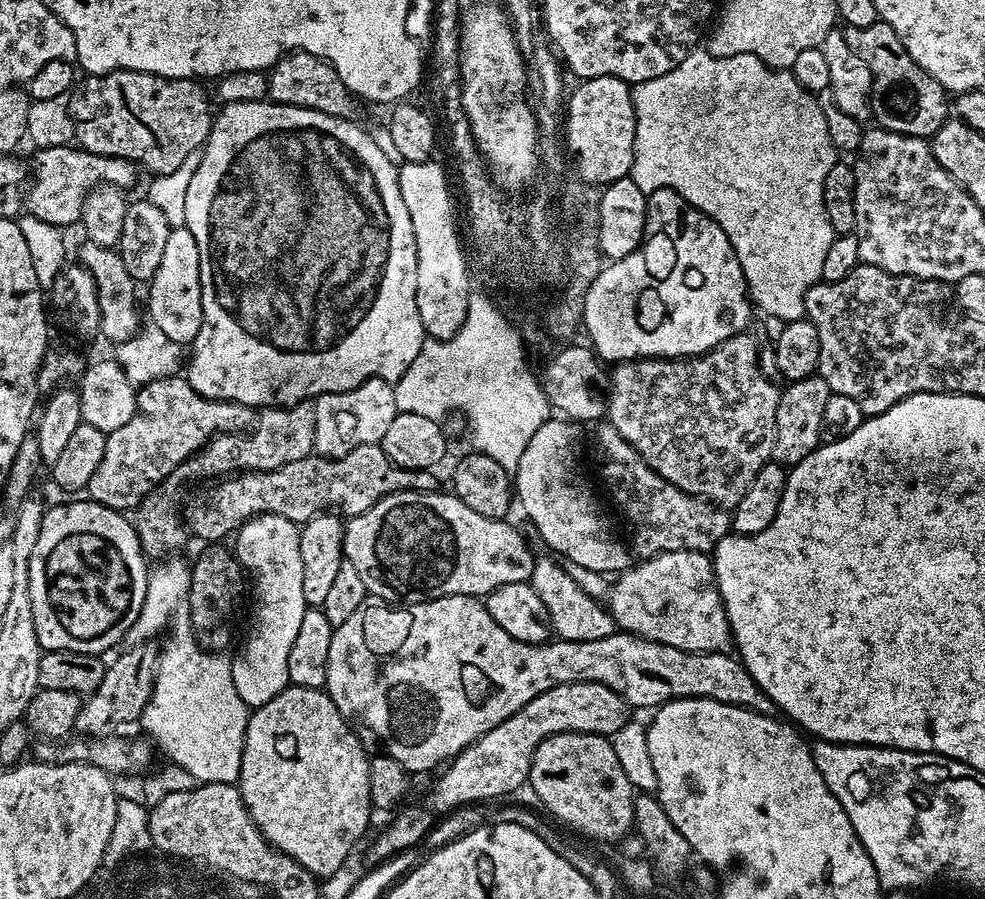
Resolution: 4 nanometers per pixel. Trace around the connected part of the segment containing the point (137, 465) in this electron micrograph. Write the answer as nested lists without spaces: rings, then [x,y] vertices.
[[[180,374],[167,376],[166,378],[158,378],[149,384],[141,384],[136,394],[136,413],[134,414],[134,418],[130,418],[130,422],[126,422],[126,426],[118,426],[118,430],[114,430],[106,435],[106,454],[102,454],[102,462],[98,462],[98,470],[94,470],[94,478],[90,478],[86,489],[87,499],[91,501],[91,503],[106,506],[109,510],[135,510],[139,508],[140,503],[142,503],[178,465],[192,457],[195,452],[199,452],[212,437],[221,434],[243,434],[256,427],[257,415],[257,409],[251,408],[247,402],[235,404],[233,400],[206,399],[202,394],[198,394],[198,390],[194,390],[194,386],[190,386],[187,378]]]

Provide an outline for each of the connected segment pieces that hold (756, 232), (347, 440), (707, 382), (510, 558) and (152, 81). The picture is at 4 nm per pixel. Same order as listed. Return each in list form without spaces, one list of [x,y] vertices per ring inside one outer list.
[[[694,50],[689,56],[682,58],[682,62],[674,66],[674,70],[635,85],[632,88],[632,105],[636,111],[636,141],[634,142],[636,153],[630,173],[632,181],[646,194],[660,188],[674,190],[682,200],[694,205],[699,212],[710,217],[713,224],[719,226],[721,232],[728,235],[728,247],[736,252],[736,262],[742,266],[751,303],[759,311],[761,308],[766,315],[773,316],[774,319],[780,320],[779,322],[805,319],[804,299],[815,284],[821,283],[820,275],[826,250],[830,250],[830,242],[834,239],[822,202],[822,182],[826,182],[826,174],[830,174],[830,166],[837,164],[838,153],[830,142],[830,130],[826,130],[824,109],[820,107],[819,99],[802,86],[798,86],[791,71],[776,71],[775,68],[768,68],[754,54],[718,58],[712,57],[705,50]]]
[[[370,376],[366,382],[353,384],[347,392],[321,392],[314,400],[314,449],[321,456],[333,457],[341,455],[340,444],[348,448],[379,444],[396,413],[396,389],[393,381],[383,376]]]
[[[737,334],[726,338],[722,343],[713,348],[712,351],[704,353],[702,356],[689,356],[687,358],[641,358],[638,360],[625,360],[617,363],[613,372],[610,372],[610,379],[606,384],[606,395],[608,398],[608,406],[606,409],[607,423],[614,426],[614,430],[618,430],[618,434],[622,434],[622,438],[626,438],[626,442],[630,442],[630,446],[634,446],[634,450],[638,450],[638,454],[648,463],[654,471],[662,478],[666,478],[666,482],[670,482],[674,486],[678,486],[678,490],[682,490],[686,494],[696,496],[699,500],[707,500],[708,503],[716,505],[717,508],[725,510],[735,509],[738,502],[742,502],[742,494],[746,494],[746,490],[750,490],[750,482],[754,482],[754,478],[758,474],[758,470],[762,470],[764,464],[769,463],[772,447],[774,446],[774,430],[776,429],[776,415],[778,414],[778,402],[780,401],[781,389],[775,388],[770,381],[764,377],[764,372],[760,369],[760,356],[756,353],[756,340],[749,334]]]
[[[437,490],[435,492],[395,492],[386,498],[382,498],[373,508],[362,514],[351,517],[344,526],[344,559],[354,570],[358,570],[362,577],[362,586],[369,597],[380,602],[400,602],[405,596],[405,601],[419,602],[421,600],[437,600],[443,596],[475,596],[477,598],[487,597],[489,592],[501,588],[503,584],[523,584],[525,581],[521,576],[514,576],[514,530],[515,523],[507,519],[495,520],[494,518],[482,518],[466,502],[459,500],[451,491]]]
[[[117,68],[104,76],[89,75],[84,79],[73,87],[68,109],[72,115],[75,143],[85,152],[126,159],[157,177],[181,171],[187,165],[184,163],[188,159],[191,161],[208,143],[214,108],[208,105],[208,96],[196,85],[199,83],[195,79],[156,76],[153,72],[125,68]]]

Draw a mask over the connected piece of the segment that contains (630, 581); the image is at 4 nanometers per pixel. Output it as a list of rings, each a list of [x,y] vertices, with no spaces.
[[[674,550],[660,552],[656,556],[641,559],[640,564],[625,567],[612,584],[612,593],[606,601],[617,629],[641,636],[644,640],[653,640],[674,646],[687,652],[726,652],[731,653],[734,645],[732,631],[726,618],[724,603],[720,597],[720,586],[716,583],[716,572],[712,561],[705,553],[694,550]]]

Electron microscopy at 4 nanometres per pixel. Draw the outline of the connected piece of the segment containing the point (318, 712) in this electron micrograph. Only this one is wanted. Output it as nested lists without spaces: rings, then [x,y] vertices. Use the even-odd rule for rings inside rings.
[[[295,686],[284,688],[274,698],[270,698],[270,702],[266,702],[266,706],[251,709],[248,717],[242,762],[240,763],[240,779],[238,781],[242,802],[250,814],[250,818],[260,827],[260,833],[264,836],[264,839],[277,852],[296,860],[306,871],[312,872],[312,875],[317,878],[332,875],[332,877],[335,877],[345,867],[344,859],[351,854],[356,840],[363,838],[364,831],[368,828],[368,819],[374,815],[372,795],[370,794],[370,756],[369,753],[364,753],[364,744],[356,737],[355,731],[357,732],[357,729],[344,719],[344,716],[338,710],[338,706],[334,706],[334,702],[328,697],[327,691],[318,688],[297,688]]]

